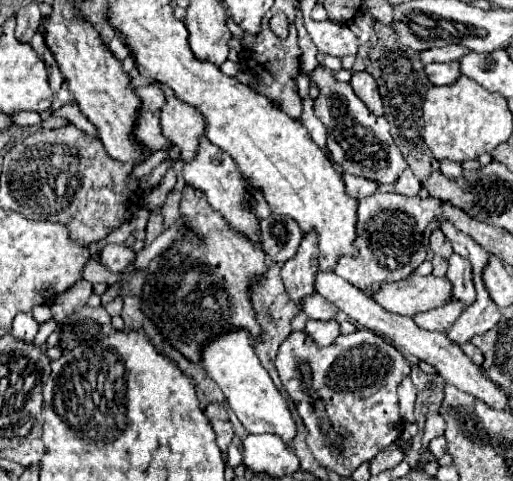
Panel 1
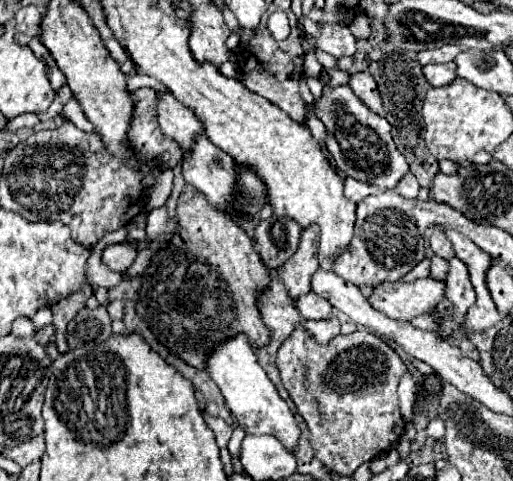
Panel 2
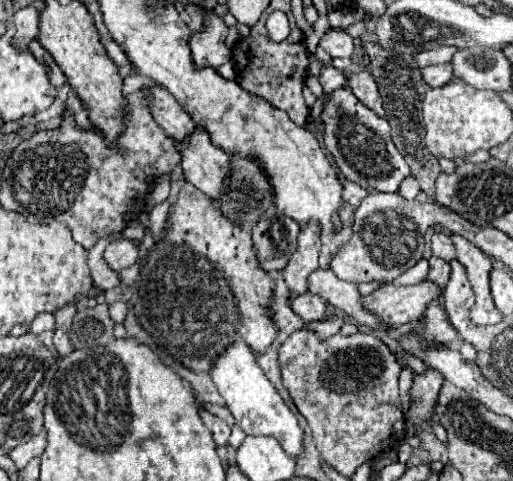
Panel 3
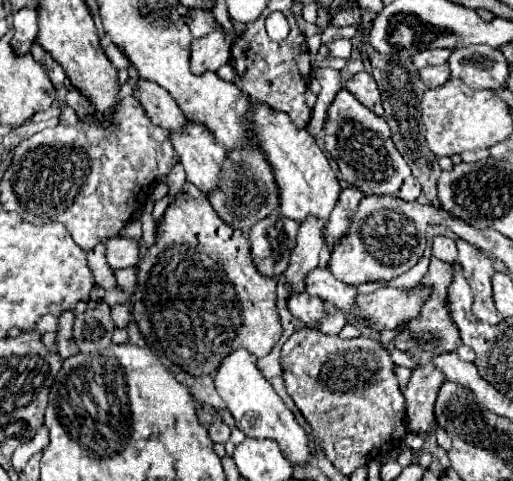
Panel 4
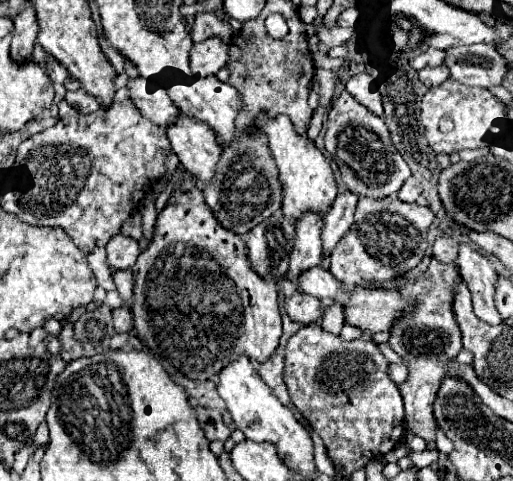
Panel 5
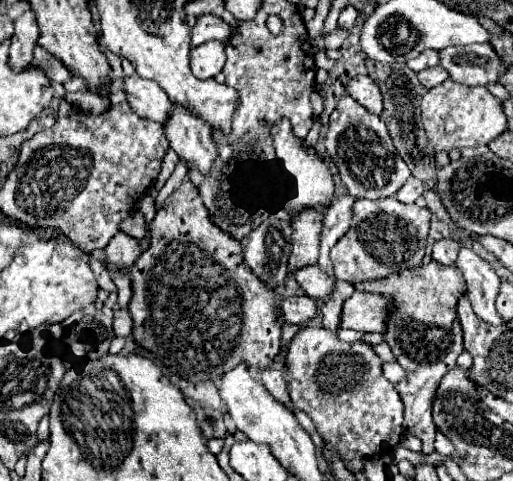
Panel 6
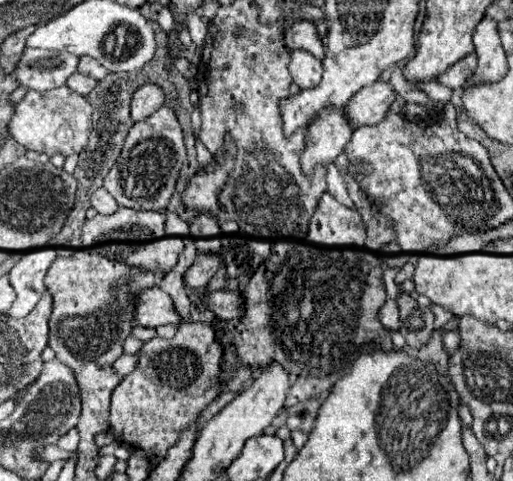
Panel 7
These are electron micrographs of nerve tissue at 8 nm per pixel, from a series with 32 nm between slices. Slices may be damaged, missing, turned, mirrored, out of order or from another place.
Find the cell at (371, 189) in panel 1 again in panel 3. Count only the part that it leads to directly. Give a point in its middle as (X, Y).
(353, 193)

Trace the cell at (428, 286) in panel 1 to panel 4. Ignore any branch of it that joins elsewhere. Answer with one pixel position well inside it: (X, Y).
(390, 308)

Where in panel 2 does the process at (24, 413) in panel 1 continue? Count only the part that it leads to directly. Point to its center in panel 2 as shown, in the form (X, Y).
(12, 375)

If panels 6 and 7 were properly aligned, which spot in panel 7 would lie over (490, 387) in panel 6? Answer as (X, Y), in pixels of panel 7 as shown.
(22, 381)

